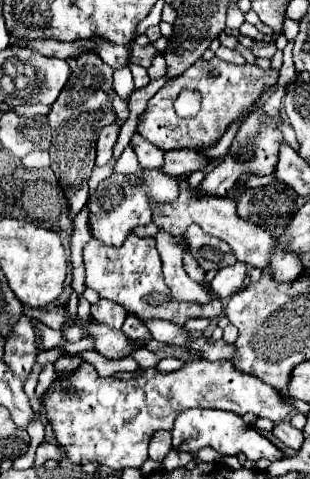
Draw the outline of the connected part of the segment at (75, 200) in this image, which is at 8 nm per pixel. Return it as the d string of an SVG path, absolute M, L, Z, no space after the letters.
M84 53L78 59L78 67L68 79L68 85L56 99L48 113L48 123L52 127L52 141L50 141L50 157L52 157L52 171L66 195L70 219L74 219L88 201L88 179L94 169L96 159L96 139L102 127L116 121L116 111L108 101L108 93L112 87L112 73L114 69L108 67L96 53Z

